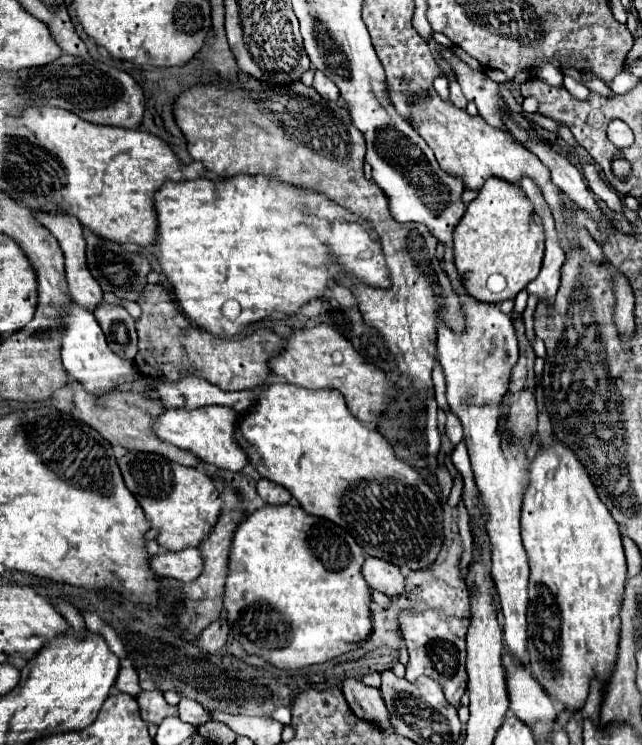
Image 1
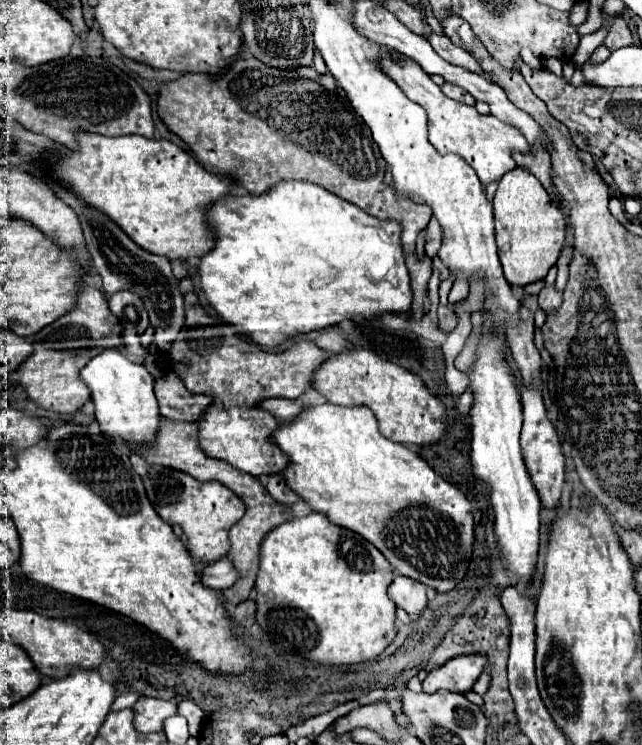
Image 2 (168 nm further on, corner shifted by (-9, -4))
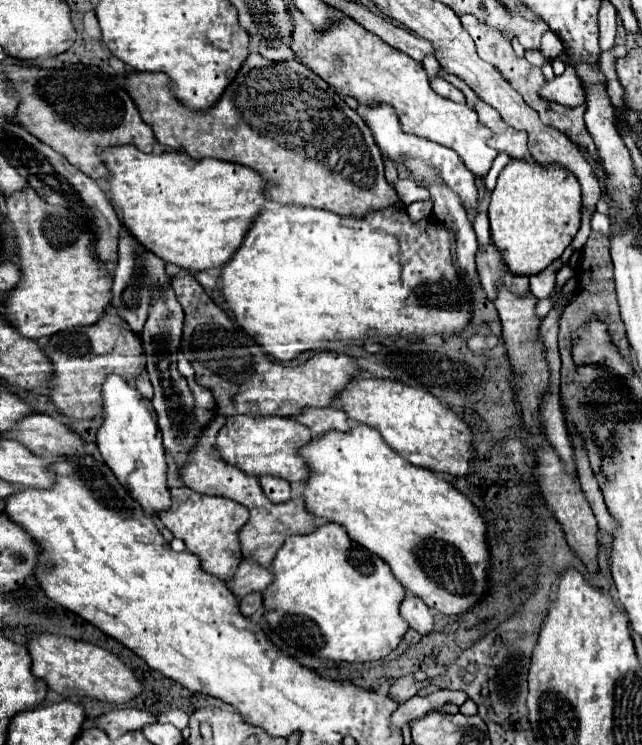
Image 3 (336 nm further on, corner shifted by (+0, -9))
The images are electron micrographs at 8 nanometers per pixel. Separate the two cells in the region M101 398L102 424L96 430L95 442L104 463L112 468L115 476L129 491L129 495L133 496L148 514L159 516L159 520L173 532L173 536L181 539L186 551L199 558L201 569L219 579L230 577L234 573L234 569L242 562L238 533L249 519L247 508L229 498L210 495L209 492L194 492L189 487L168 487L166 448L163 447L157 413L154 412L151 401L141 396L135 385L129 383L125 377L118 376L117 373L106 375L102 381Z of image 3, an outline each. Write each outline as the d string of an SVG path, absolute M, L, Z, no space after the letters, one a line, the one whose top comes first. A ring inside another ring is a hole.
M117 373L106 375L101 386L102 424L96 430L96 444L104 463L112 468L121 484L150 515L170 508L166 481L166 448L163 447L157 413L153 404L141 396L135 385Z
M189 487L169 488L169 492L170 508L156 514L159 520L181 539L187 552L199 558L201 569L219 579L230 577L242 562L238 533L249 519L247 508L229 498L194 492Z

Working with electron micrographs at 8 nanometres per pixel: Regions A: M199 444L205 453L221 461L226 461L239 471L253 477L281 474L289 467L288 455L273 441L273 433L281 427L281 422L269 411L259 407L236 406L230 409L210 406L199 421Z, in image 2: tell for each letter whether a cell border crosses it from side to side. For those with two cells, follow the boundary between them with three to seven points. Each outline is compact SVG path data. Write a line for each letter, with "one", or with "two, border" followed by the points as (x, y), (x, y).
A: one

